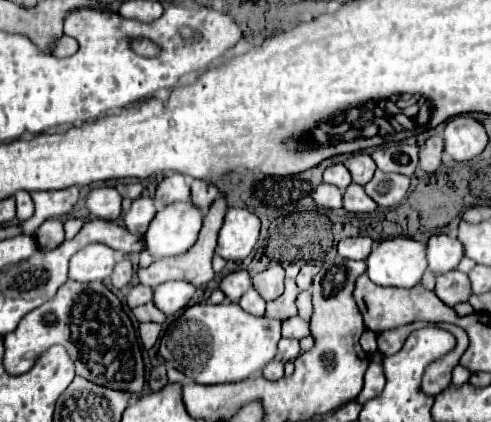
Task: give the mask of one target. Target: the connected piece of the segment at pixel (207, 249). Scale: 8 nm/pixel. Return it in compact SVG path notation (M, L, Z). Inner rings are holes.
M221 196L221 198L217 198L217 200L211 204L207 216L203 218L203 228L201 228L201 232L199 232L199 240L195 242L195 246L191 248L191 252L185 252L185 254L175 256L175 258L155 260L149 268L139 270L139 280L141 280L141 284L155 288L155 286L159 286L159 284L163 284L163 282L167 282L167 280L185 280L185 282L191 282L193 286L203 286L203 284L207 284L209 280L213 280L215 272L213 272L213 268L211 268L211 260L213 260L213 250L215 250L215 246L217 246L217 232L219 232L219 228L221 228L221 224L223 224L225 210L227 210L227 204L225 204L225 198Z

